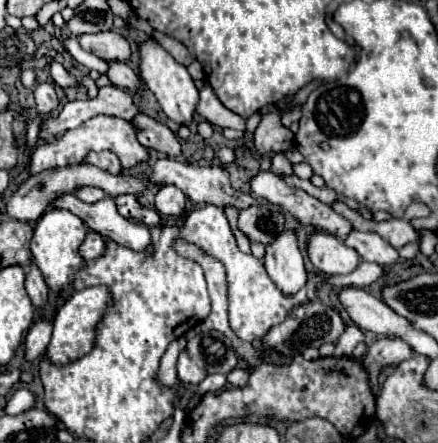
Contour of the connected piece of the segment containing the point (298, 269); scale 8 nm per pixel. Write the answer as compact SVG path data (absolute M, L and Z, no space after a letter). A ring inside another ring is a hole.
M294 231L282 233L274 241L274 245L266 247L264 267L272 283L288 297L298 293L306 285L304 259L298 249Z

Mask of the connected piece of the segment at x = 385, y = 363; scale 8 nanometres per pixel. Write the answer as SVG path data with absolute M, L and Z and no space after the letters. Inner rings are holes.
M380 337L376 339L364 357L364 369L368 371L368 381L372 387L372 393L378 393L378 375L384 367L396 367L398 363L410 359L414 351L404 341L398 341L396 337Z

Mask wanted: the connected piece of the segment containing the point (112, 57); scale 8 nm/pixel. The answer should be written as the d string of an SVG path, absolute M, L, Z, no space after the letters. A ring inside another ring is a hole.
M116 31L82 35L82 37L78 37L78 43L82 45L84 51L94 53L96 57L100 57L100 59L104 59L108 63L110 61L128 61L130 59L128 41Z

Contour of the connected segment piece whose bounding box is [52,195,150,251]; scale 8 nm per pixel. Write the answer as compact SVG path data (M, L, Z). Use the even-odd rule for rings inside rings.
M66 195L58 197L58 201L54 201L52 207L68 209L70 213L78 215L92 231L102 233L102 237L108 237L130 249L142 251L146 249L146 245L150 245L148 227L122 217L116 211L112 197L110 201L98 201L98 205L86 205L76 195Z

